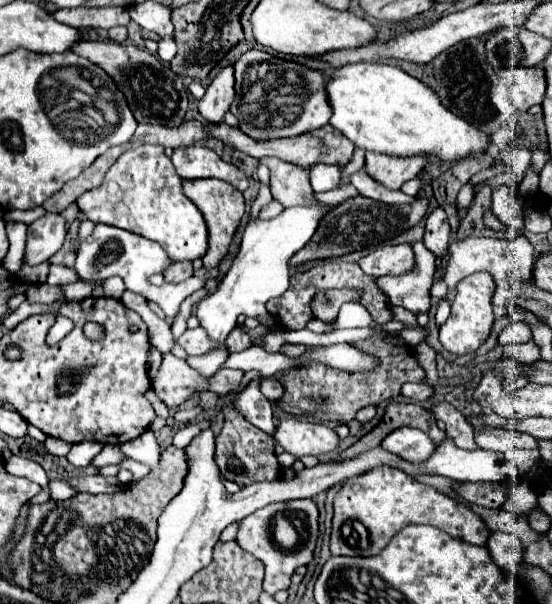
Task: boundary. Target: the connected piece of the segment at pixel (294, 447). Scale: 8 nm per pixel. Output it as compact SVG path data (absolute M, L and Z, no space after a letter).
M285 419L275 431L275 441L291 455L323 455L339 445L339 437L333 427L309 419Z

